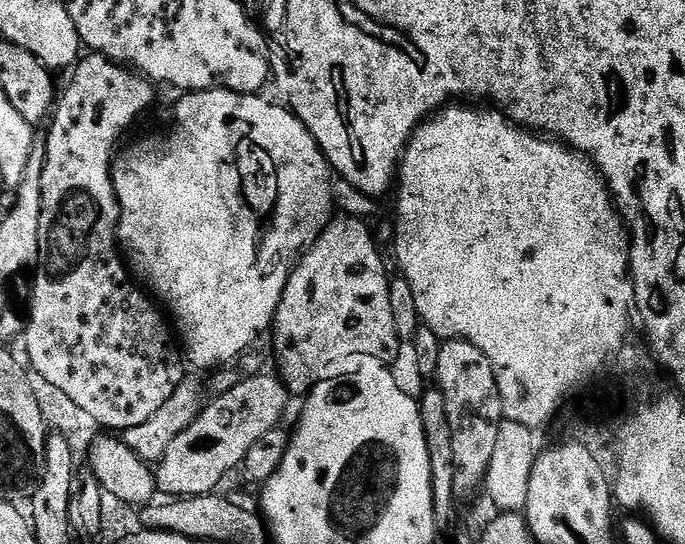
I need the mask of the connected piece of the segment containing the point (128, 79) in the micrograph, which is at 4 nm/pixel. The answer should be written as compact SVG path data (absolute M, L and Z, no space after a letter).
M95 54L85 55L75 65L72 74L72 85L65 92L63 89L62 95L55 105L54 115L51 117L51 120L53 119L52 129L47 129L46 132L48 137L48 153L46 154L46 162L42 170L40 263L34 272L34 275L36 275L36 285L32 288L32 316L30 312L30 319L26 324L26 347L29 350L31 368L42 374L42 377L46 378L46 381L50 382L51 385L58 386L75 405L86 410L96 420L97 425L101 429L116 430L112 428L118 428L118 430L125 430L130 427L140 426L142 423L146 423L148 419L154 417L154 414L161 410L162 406L169 401L170 396L174 394L179 384L186 379L186 373L184 373L186 360L182 355L181 349L178 347L177 341L174 339L173 329L170 327L165 313L154 303L153 297L147 291L137 287L130 279L129 269L122 259L122 253L116 239L116 225L120 223L120 205L116 202L116 191L112 185L114 153L121 143L121 141L119 142L120 135L155 102L157 89L151 80L137 74L135 71L129 70L125 65L118 64L114 60L108 60L105 56L97 56Z

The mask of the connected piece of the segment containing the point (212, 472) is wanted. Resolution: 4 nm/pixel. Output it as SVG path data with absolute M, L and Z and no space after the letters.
M265 372L256 376L243 377L235 388L228 391L227 394L213 397L203 407L193 424L180 433L172 444L168 445L162 458L157 461L154 475L157 491L161 495L164 493L170 498L211 495L222 478L243 463L251 446L254 446L267 431L281 425L280 420L286 410L288 400L290 401L290 394L283 381L275 375L272 376Z

